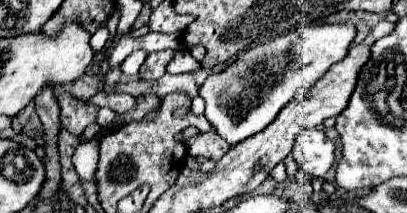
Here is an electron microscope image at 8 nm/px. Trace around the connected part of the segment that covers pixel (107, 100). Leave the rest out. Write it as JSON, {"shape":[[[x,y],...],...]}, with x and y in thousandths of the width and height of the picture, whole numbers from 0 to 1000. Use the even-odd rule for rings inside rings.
{"shape":[[[246,427],[221,465],[221,484],[241,493],[241,502],[265,493],[280,531],[310,531],[314,512],[329,502],[334,465],[324,446],[310,446],[310,437],[256,437],[256,427]]]}

